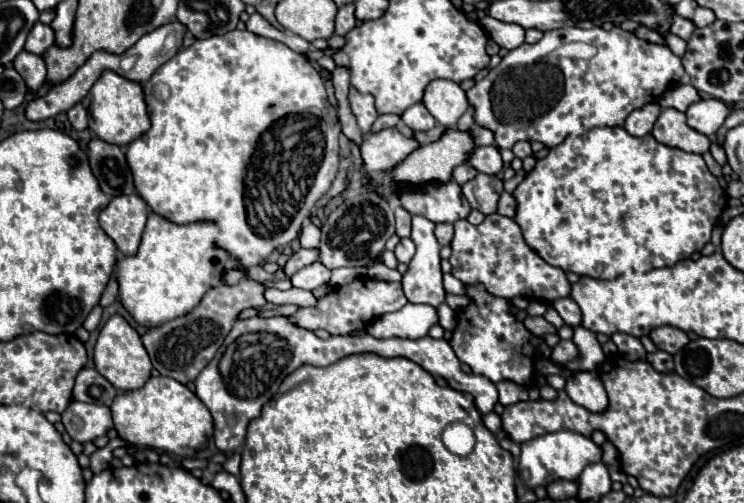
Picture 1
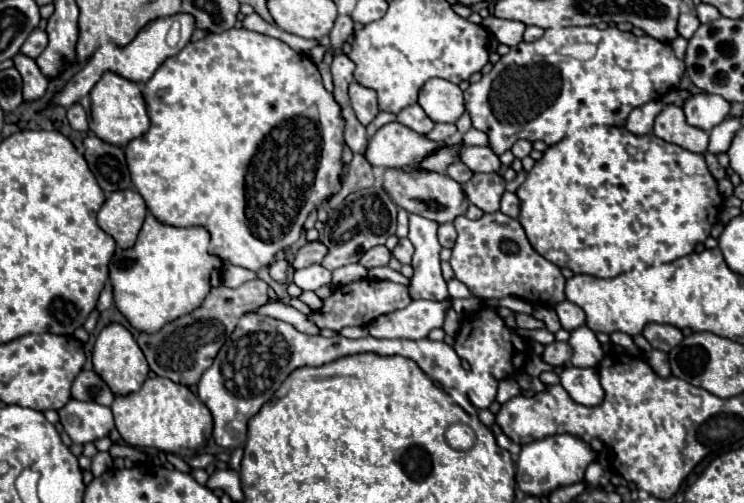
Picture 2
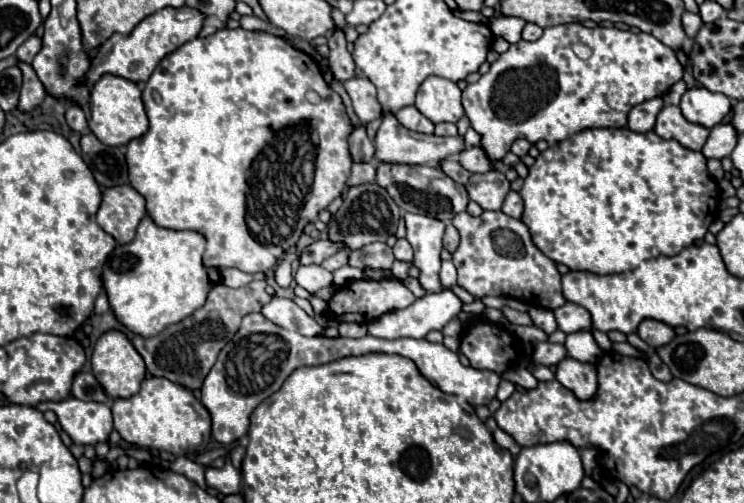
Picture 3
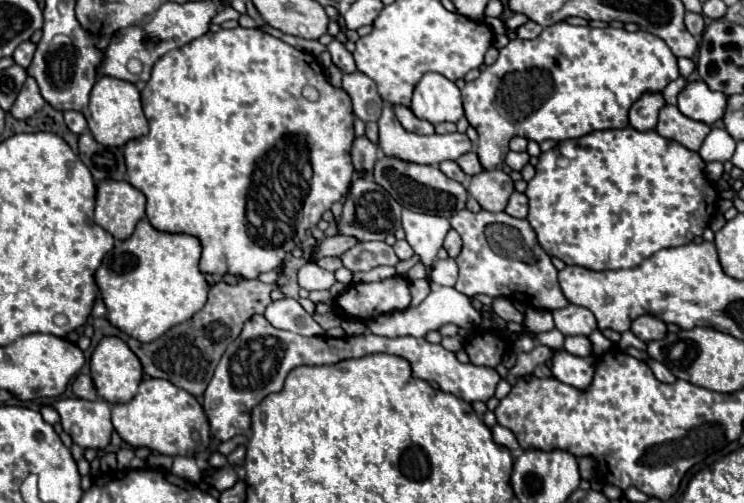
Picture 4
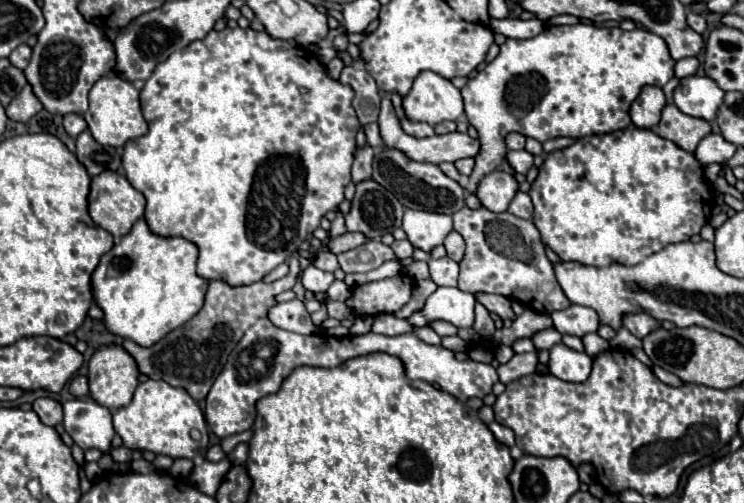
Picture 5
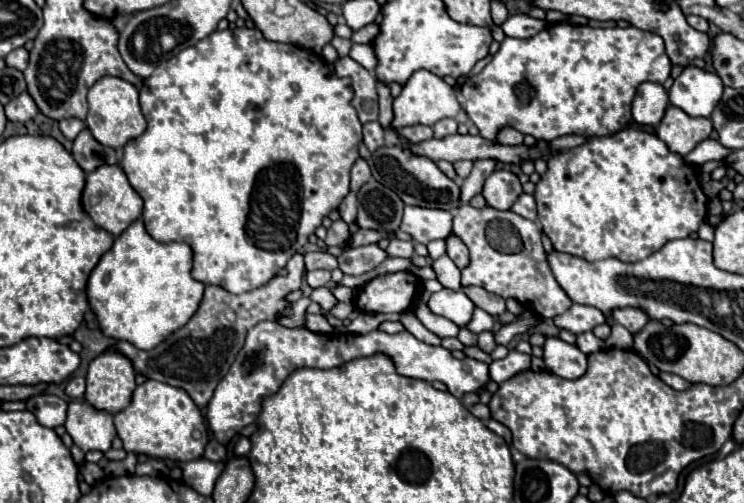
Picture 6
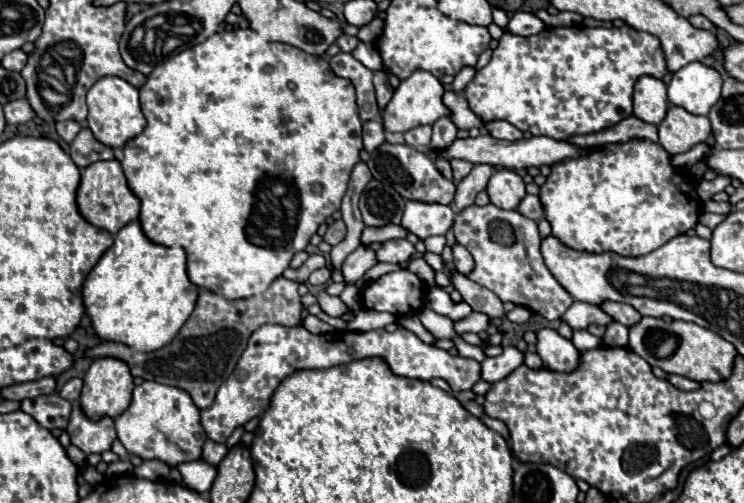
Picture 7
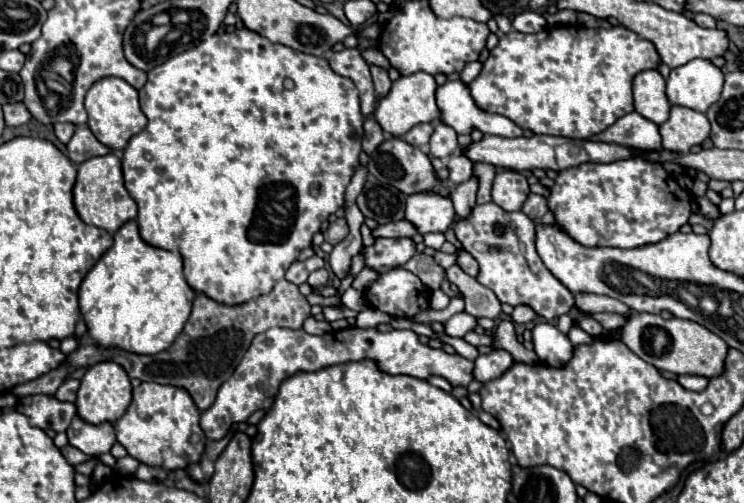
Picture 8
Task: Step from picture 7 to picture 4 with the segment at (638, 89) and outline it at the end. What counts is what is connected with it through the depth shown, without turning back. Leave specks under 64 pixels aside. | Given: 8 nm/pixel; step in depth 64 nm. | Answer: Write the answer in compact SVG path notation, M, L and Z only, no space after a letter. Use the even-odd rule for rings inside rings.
M644 94L630 108L630 126L640 132L654 130L662 106L664 106L662 94Z

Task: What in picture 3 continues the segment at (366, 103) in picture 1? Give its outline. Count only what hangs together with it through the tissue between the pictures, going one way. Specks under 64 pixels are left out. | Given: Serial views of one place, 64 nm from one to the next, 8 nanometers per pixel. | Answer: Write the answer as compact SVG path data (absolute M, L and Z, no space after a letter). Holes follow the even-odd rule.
M352 78L344 82L344 88L352 100L352 108L362 124L368 124L382 116L382 108L376 100L376 88L366 78Z

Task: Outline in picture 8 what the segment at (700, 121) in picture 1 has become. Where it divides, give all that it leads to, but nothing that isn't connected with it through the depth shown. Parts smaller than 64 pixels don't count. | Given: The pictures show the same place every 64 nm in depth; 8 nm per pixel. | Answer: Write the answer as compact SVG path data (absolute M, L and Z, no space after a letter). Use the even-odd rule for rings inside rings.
M690 60L670 72L666 96L672 104L706 112L722 92L724 74L710 60Z

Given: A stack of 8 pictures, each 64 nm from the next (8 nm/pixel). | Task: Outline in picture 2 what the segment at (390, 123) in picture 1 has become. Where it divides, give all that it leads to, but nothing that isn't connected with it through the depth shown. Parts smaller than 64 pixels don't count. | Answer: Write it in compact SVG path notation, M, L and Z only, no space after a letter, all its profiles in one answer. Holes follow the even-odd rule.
M380 112L370 124L368 124L368 136L372 136L378 128L382 128L384 124L390 124L390 122L396 122L396 116L394 114L390 114L390 112Z

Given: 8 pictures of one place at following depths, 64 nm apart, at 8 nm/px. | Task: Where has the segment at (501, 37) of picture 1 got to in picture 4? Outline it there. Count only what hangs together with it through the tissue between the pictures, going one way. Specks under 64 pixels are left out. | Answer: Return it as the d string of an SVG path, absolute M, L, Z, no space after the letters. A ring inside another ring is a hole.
M514 14L514 16L510 16L508 20L504 20L504 28L506 28L506 34L508 34L510 40L516 38L516 30L518 30L526 20L528 20L528 18L526 18L524 14Z

